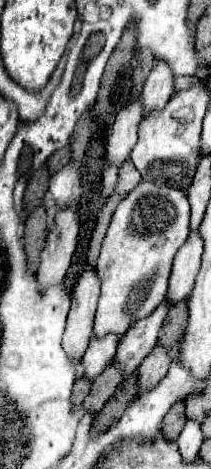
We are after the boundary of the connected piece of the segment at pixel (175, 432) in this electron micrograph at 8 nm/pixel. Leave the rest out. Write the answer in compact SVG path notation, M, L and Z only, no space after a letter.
M179 400L173 404L173 408L163 418L163 434L169 440L177 440L181 434L181 426L185 424L185 402Z

